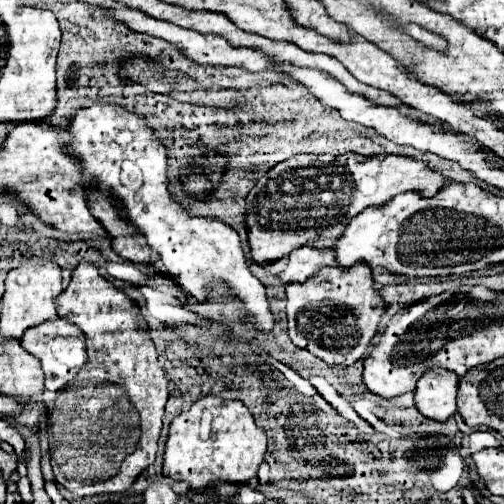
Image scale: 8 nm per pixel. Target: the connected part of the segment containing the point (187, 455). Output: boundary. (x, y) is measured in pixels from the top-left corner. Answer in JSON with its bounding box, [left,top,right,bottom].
[163,396,267,494]

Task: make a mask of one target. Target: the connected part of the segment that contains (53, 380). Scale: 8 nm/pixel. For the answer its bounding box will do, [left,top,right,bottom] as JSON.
[21,320,87,390]

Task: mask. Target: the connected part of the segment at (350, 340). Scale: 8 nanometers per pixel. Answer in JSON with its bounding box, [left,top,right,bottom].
[285,264,385,366]

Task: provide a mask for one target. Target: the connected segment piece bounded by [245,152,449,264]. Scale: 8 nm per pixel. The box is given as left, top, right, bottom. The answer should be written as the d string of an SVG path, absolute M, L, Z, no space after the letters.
M297 154L273 166L257 180L247 196L245 226L251 248L251 262L267 264L285 258L291 250L301 248L317 238L327 248L327 230L337 240L349 220L365 208L387 204L397 194L419 192L435 196L449 180L431 170L425 162L405 156L359 156L359 154Z

